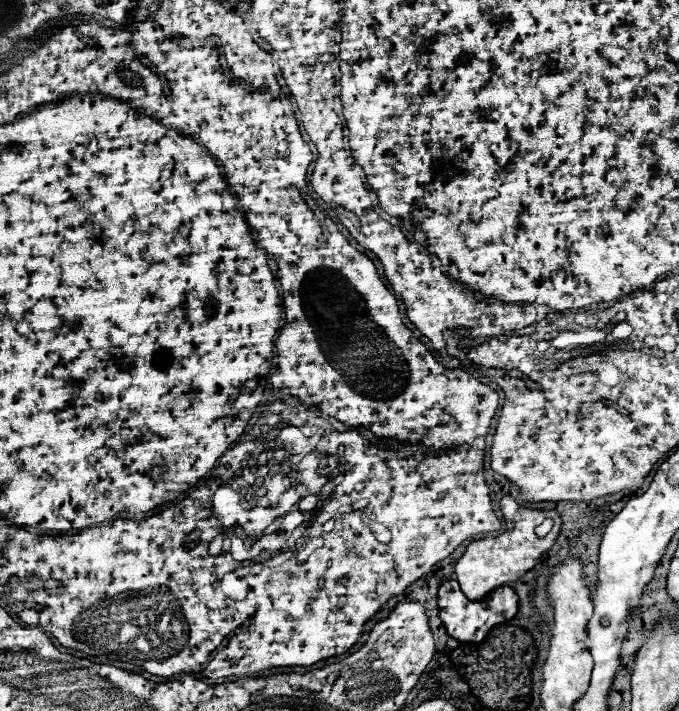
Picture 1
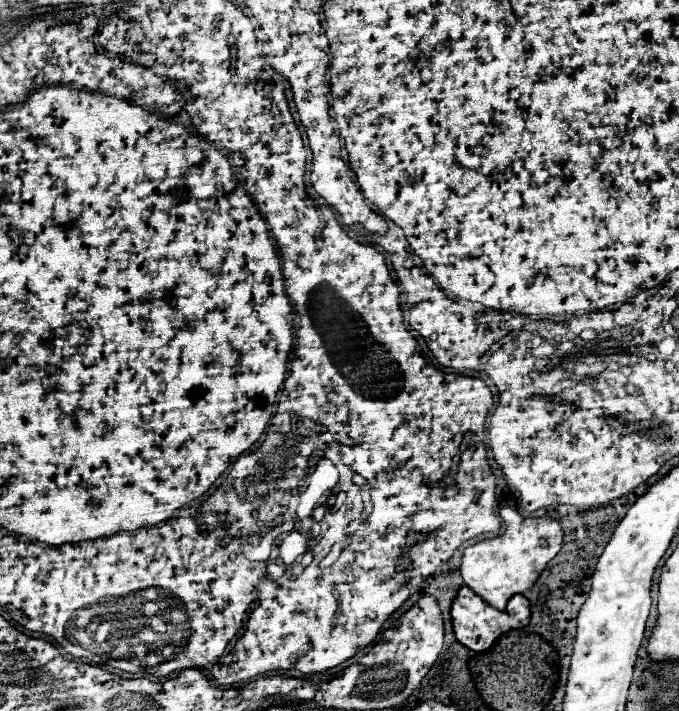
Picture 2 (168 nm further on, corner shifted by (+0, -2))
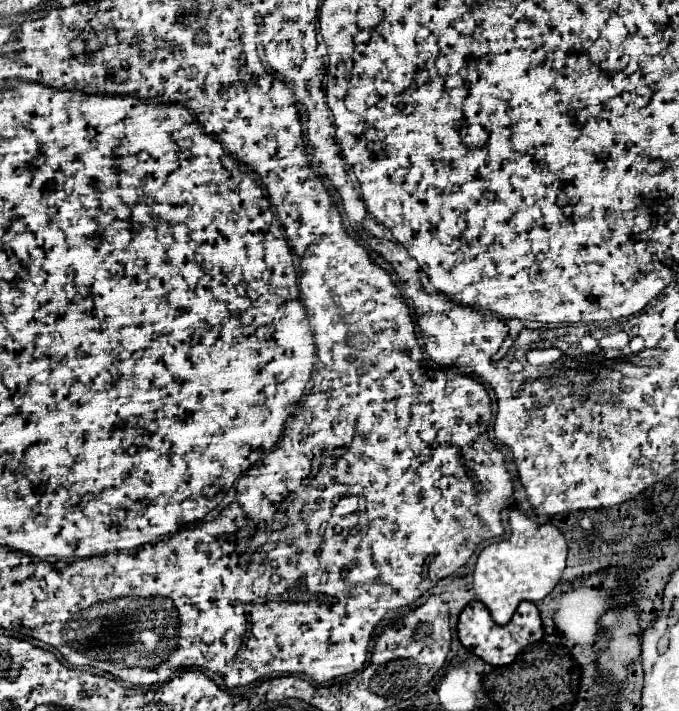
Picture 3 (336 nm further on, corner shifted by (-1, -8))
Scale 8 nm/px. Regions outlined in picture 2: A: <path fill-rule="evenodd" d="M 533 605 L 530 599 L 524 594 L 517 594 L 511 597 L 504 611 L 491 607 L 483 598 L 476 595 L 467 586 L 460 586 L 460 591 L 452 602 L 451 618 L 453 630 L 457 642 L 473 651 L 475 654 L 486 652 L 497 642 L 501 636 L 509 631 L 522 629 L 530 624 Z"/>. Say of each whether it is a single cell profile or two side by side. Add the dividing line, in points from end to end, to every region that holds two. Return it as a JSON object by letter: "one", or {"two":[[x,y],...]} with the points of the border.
{"A":"one"}

